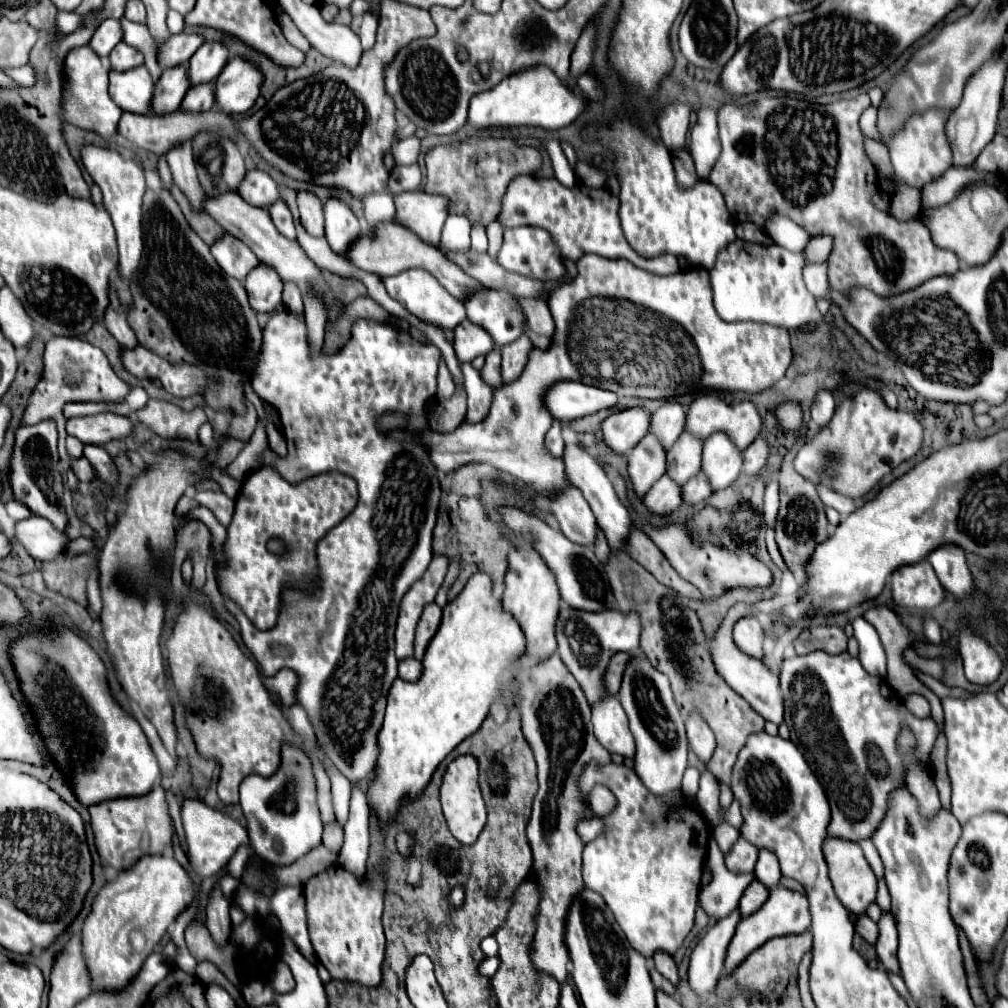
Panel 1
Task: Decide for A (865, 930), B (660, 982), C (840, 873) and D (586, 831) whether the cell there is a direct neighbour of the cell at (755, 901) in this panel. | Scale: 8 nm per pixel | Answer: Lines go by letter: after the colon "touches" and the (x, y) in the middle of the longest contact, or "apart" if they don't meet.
A: apart
B: apart
C: apart
D: apart

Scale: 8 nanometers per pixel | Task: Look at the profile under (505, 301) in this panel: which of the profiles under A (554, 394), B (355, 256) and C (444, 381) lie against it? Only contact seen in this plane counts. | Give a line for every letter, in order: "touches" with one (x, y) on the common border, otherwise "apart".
A: apart
B: touches (471, 292)
C: apart

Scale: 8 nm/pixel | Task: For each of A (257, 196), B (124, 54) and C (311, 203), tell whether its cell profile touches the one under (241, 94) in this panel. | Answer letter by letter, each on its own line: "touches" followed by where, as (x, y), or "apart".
A: apart
B: apart
C: apart

